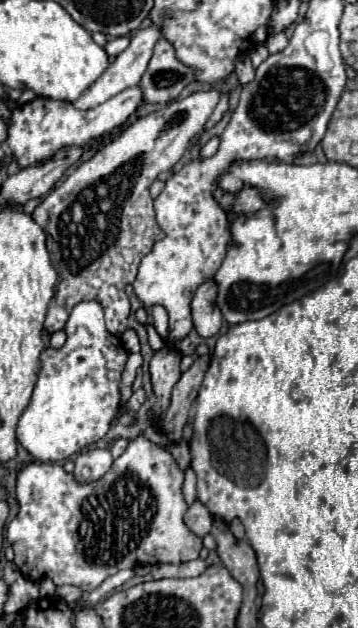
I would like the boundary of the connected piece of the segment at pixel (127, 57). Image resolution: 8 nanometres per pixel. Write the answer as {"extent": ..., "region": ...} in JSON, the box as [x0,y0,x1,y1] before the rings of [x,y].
{"extent":[73,24,163,110],"region":[[[151,24],[151,26],[147,26],[147,28],[137,30],[137,32],[131,36],[131,44],[127,46],[127,50],[123,50],[123,52],[115,58],[115,62],[101,74],[101,78],[99,78],[93,86],[89,86],[89,90],[85,90],[85,94],[81,94],[81,98],[79,98],[73,106],[77,106],[79,110],[91,110],[93,106],[99,106],[101,102],[107,102],[109,98],[117,96],[119,92],[135,86],[135,84],[143,78],[143,74],[145,74],[145,70],[147,70],[147,64],[149,64],[149,58],[153,56],[153,46],[155,46],[161,38],[163,38],[163,34],[161,34],[161,28],[159,28],[159,26],[153,26],[153,24]]]}

